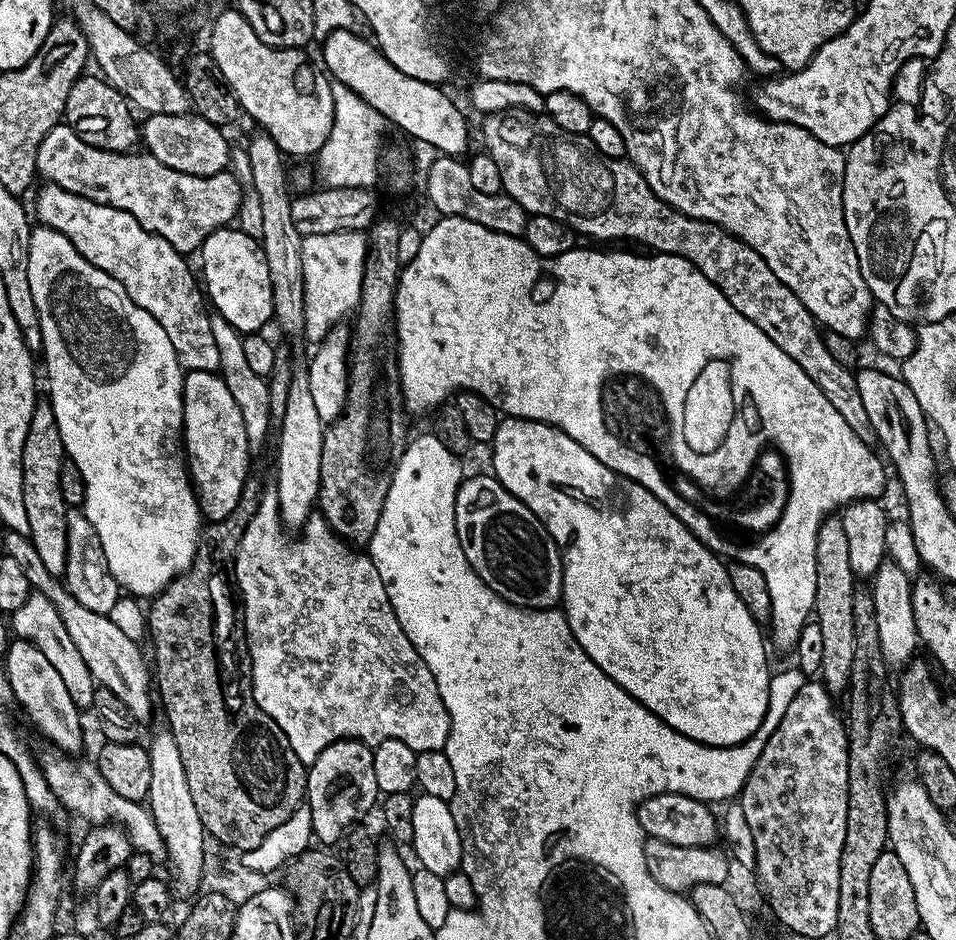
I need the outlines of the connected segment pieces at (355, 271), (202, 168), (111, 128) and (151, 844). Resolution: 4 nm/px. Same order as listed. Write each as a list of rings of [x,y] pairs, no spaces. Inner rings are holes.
[[[335,231],[332,234],[316,234],[304,237],[302,244],[303,302],[305,303],[305,341],[318,344],[328,336],[348,310],[355,311],[360,302],[361,284],[367,268],[370,244],[364,232]]]
[[[154,114],[142,124],[143,147],[162,166],[170,166],[170,170],[178,170],[182,174],[195,176],[213,176],[225,171],[230,164],[230,143],[218,125],[212,125],[197,114]]]
[[[85,74],[74,82],[64,107],[64,120],[80,135],[82,142],[111,152],[131,152],[137,147],[138,124],[132,121],[132,115],[133,109],[124,95],[96,74]]]
[[[44,746],[44,749],[38,752],[40,769],[44,771],[46,782],[50,786],[50,790],[54,790],[65,813],[72,815],[73,812],[74,815],[89,820],[87,823],[92,826],[115,824],[123,828],[135,851],[145,852],[156,862],[163,861],[166,856],[164,839],[158,832],[158,826],[147,807],[143,803],[130,798],[122,798],[122,794],[117,794],[107,784],[106,778],[102,778],[102,774],[96,769],[95,763],[91,759],[76,759],[80,758],[71,758],[69,753],[62,752],[55,746]]]

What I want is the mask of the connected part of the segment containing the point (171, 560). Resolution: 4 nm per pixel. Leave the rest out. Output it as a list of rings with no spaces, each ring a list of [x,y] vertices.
[[[44,225],[33,227],[30,236],[30,248],[27,251],[26,274],[30,282],[30,290],[34,293],[34,306],[38,306],[38,318],[42,330],[42,357],[44,356],[44,368],[48,371],[48,392],[54,410],[54,418],[58,418],[58,430],[62,434],[62,442],[67,459],[82,470],[82,478],[86,482],[86,498],[82,510],[86,518],[90,518],[90,526],[98,530],[98,538],[102,542],[102,550],[106,554],[106,562],[110,574],[120,584],[125,593],[136,598],[155,598],[162,589],[181,576],[196,557],[196,548],[202,539],[202,513],[200,501],[196,498],[196,489],[192,487],[192,481],[188,475],[186,453],[184,450],[184,389],[185,369],[180,367],[178,354],[170,342],[170,334],[164,325],[154,318],[142,306],[138,306],[126,294],[122,282],[118,282],[110,274],[98,270],[86,258],[78,253],[77,248],[64,234]]]

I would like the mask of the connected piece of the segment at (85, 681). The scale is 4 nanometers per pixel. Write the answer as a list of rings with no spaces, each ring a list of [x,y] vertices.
[[[29,591],[26,602],[22,602],[22,606],[18,606],[18,610],[10,613],[10,628],[19,639],[38,646],[38,650],[42,650],[42,654],[46,654],[46,659],[52,663],[54,670],[58,670],[62,682],[66,682],[66,690],[70,690],[70,698],[74,698],[76,707],[81,710],[91,709],[92,696],[98,685],[92,679],[86,662],[82,662],[82,653],[70,639],[70,634],[66,631],[66,626],[58,614],[54,602],[50,602],[50,598],[46,598],[41,592]]]

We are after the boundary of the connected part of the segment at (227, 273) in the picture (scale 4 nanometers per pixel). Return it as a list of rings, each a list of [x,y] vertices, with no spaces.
[[[225,226],[214,230],[204,239],[198,249],[199,256],[204,263],[202,284],[211,307],[222,318],[226,318],[226,322],[230,322],[237,332],[259,333],[263,329],[260,327],[272,320],[270,270],[266,266],[266,254],[259,240],[250,238],[250,234],[242,234],[235,226]]]

